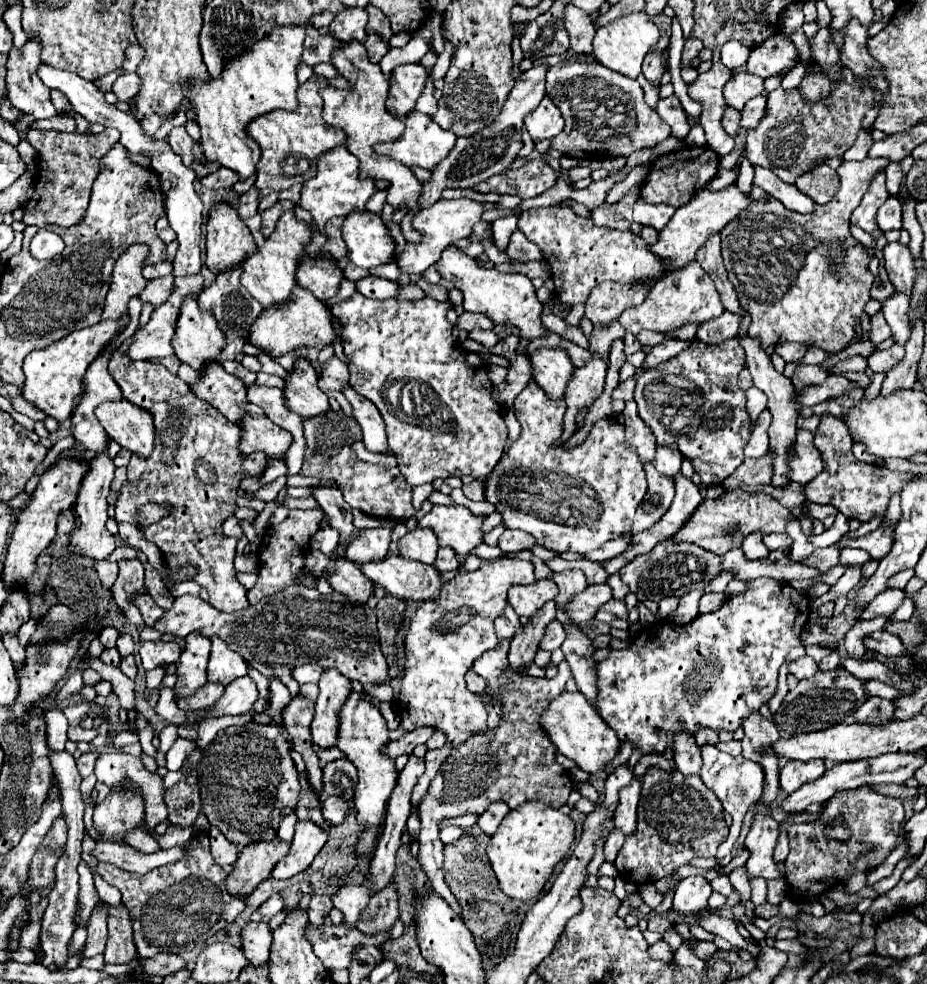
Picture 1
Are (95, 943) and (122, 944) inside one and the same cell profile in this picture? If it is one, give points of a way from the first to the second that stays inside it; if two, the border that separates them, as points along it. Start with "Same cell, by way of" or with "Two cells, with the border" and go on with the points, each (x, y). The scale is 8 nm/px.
Two cells, with the border (104, 954), (105, 947), (108, 941), (107, 910), (105, 907), (105, 903)

